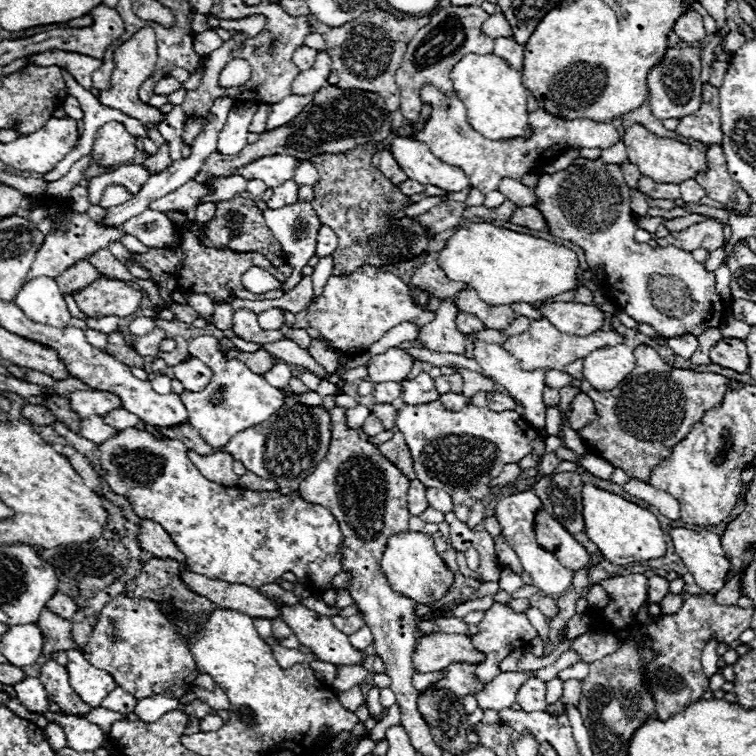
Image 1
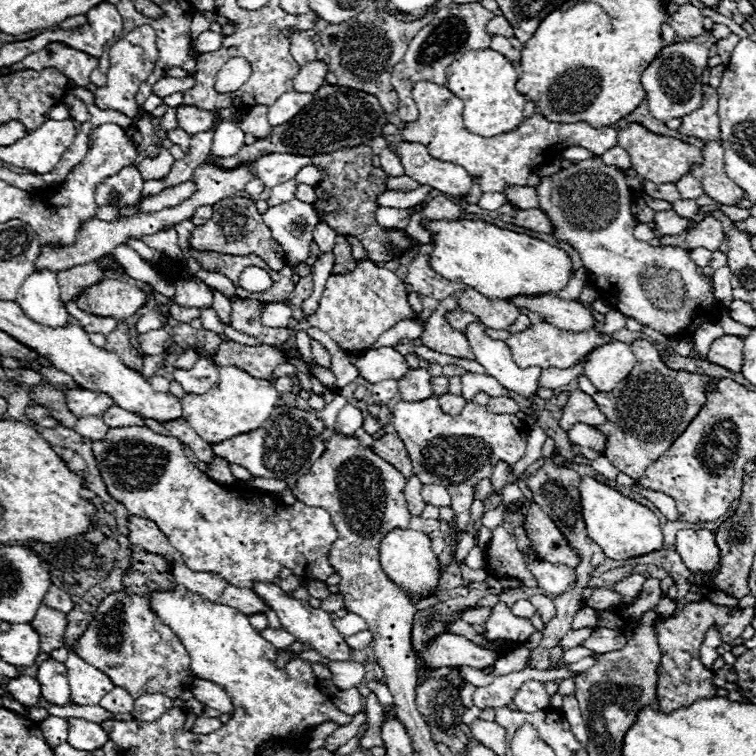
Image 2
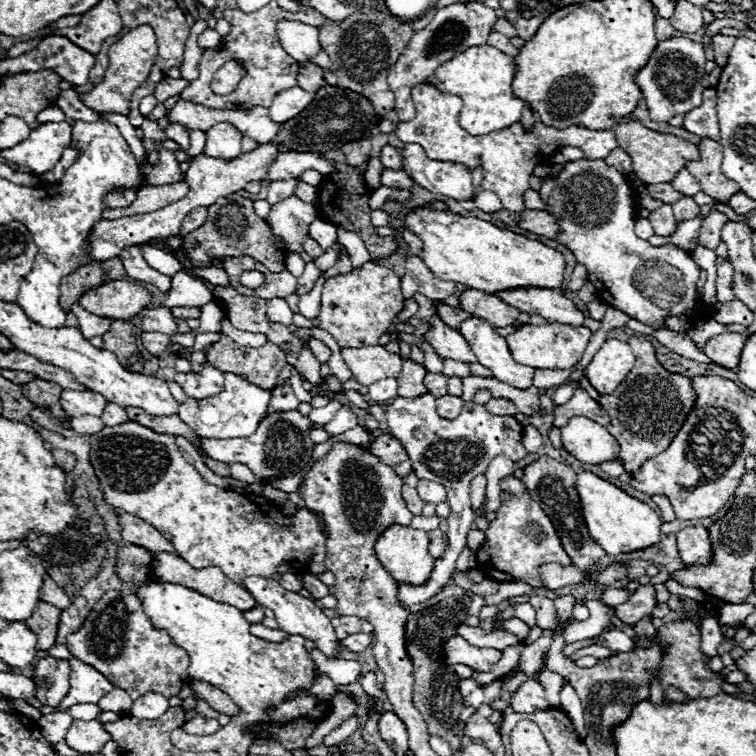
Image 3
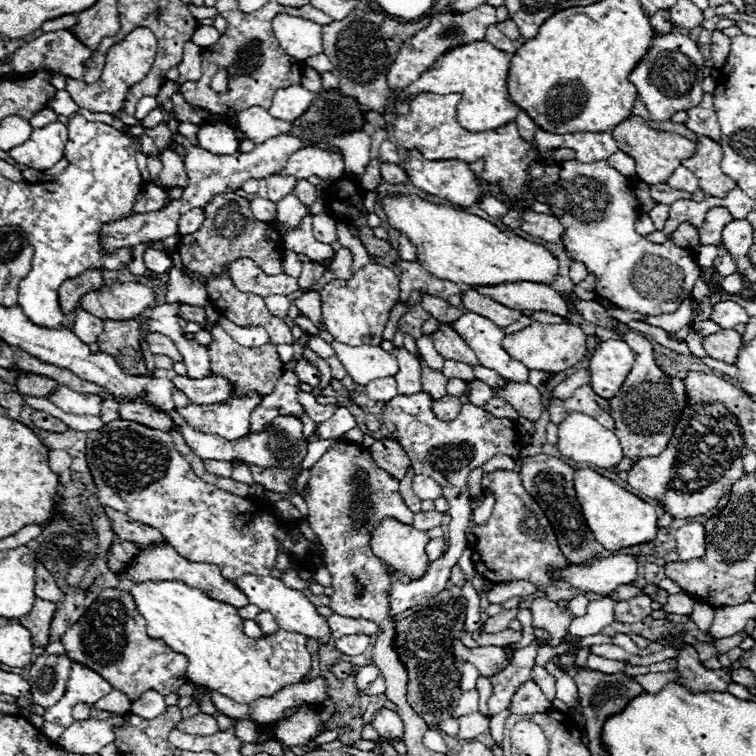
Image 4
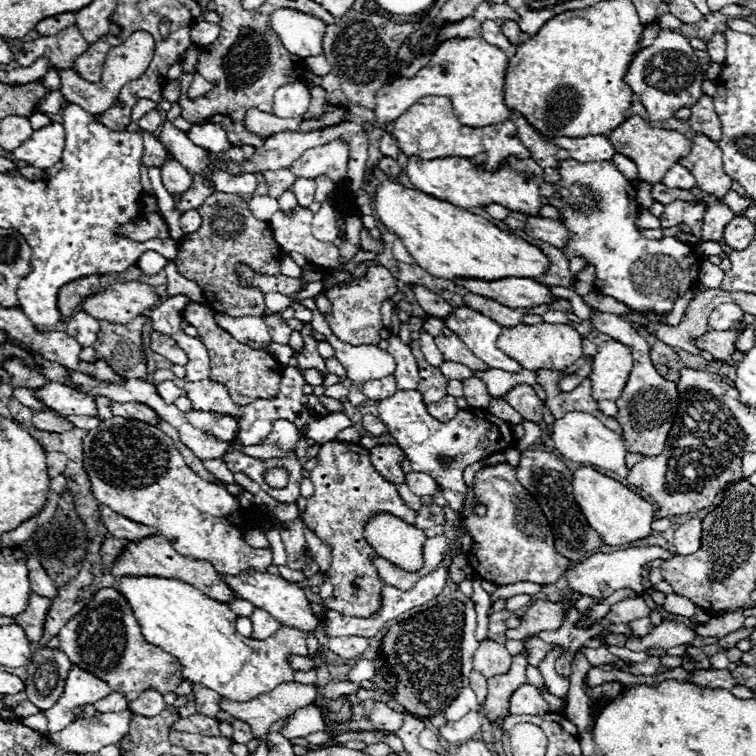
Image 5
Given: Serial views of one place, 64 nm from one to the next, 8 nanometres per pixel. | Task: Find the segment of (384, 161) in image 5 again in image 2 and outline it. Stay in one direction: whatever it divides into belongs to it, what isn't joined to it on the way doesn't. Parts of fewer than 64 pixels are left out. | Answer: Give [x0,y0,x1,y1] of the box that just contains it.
[386,176,420,192]

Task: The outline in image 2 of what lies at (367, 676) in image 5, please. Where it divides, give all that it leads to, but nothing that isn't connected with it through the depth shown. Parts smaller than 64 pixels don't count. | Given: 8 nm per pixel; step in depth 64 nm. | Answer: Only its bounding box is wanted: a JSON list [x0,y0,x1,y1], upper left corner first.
[368,682,392,706]

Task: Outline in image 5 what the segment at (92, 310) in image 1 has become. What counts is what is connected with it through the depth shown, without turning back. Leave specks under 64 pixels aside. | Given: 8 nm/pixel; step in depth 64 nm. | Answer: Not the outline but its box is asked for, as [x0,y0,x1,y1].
[82,282,158,324]

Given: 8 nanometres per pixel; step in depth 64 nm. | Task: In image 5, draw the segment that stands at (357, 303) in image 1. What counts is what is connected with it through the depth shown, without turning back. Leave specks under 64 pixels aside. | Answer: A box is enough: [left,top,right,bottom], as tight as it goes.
[324,264,398,346]

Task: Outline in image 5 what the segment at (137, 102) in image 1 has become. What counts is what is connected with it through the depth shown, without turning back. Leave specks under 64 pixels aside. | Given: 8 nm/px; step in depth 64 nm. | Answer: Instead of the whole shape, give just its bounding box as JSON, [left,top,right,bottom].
[60,32,156,114]

